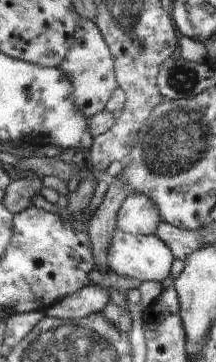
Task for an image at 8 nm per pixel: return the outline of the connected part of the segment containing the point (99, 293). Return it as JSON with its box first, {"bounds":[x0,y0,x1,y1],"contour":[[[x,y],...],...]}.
{"bounds":[47,284,111,322],"contour":[[[93,284],[49,308],[47,314],[48,317],[58,317],[75,322],[77,319],[103,313],[111,302],[109,290]]]}

